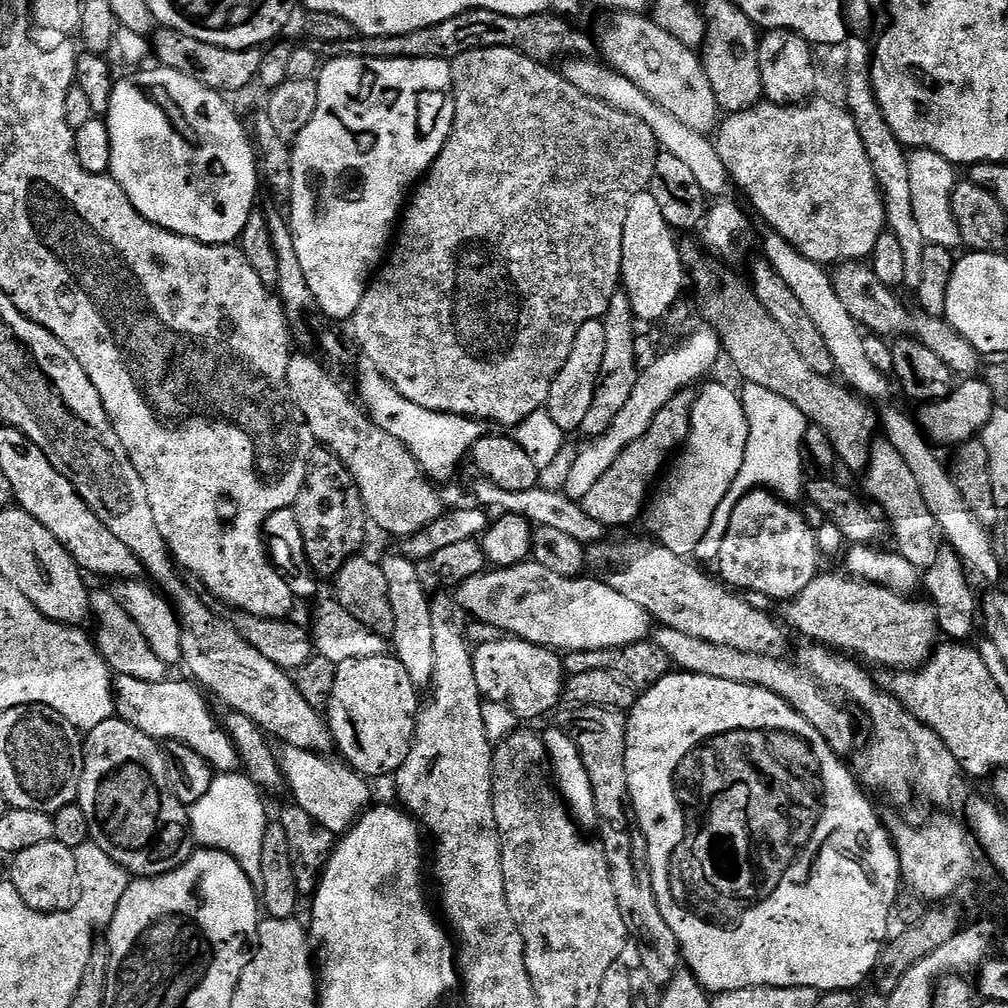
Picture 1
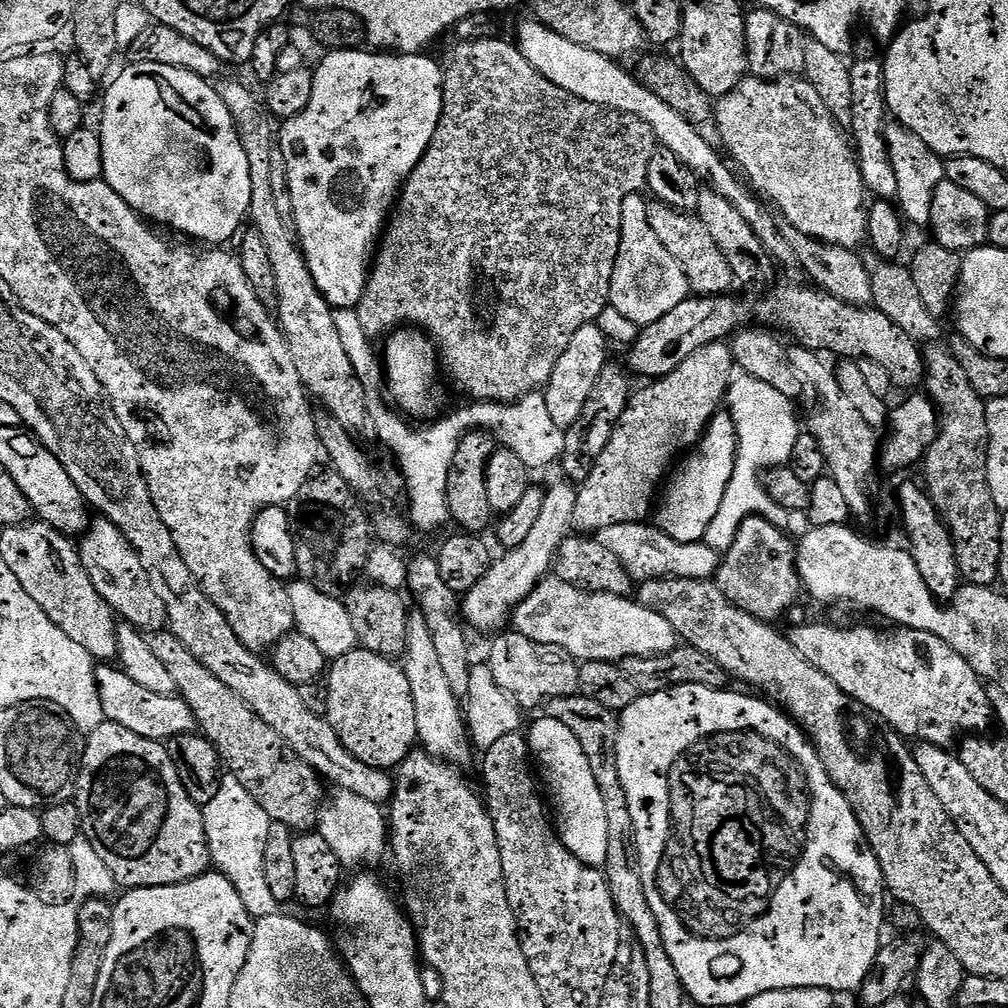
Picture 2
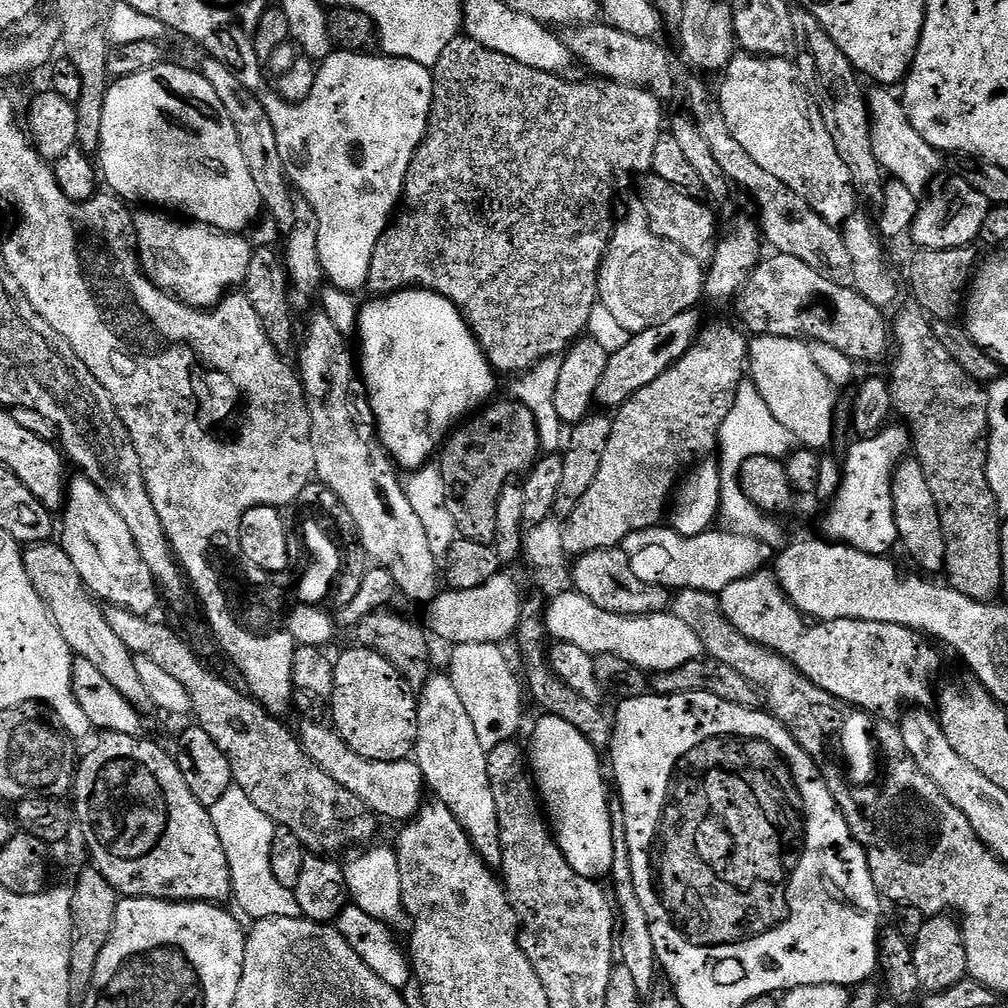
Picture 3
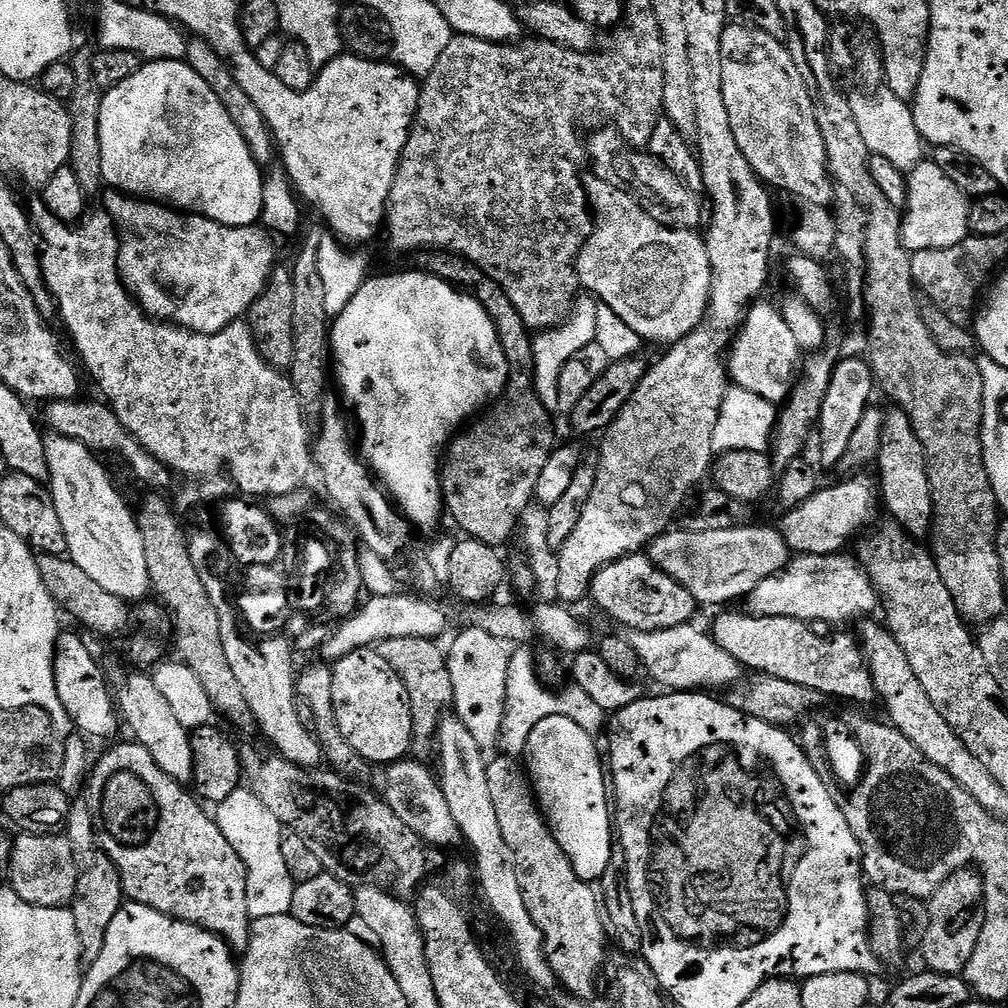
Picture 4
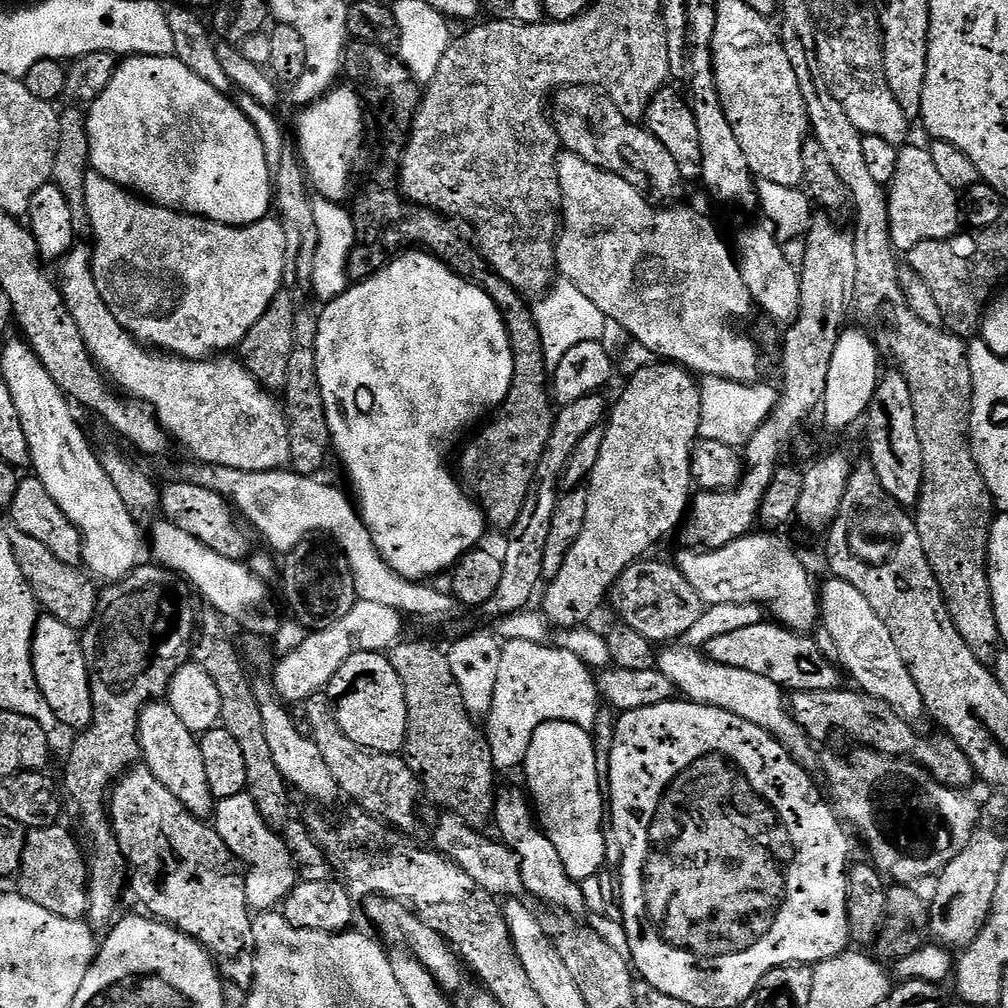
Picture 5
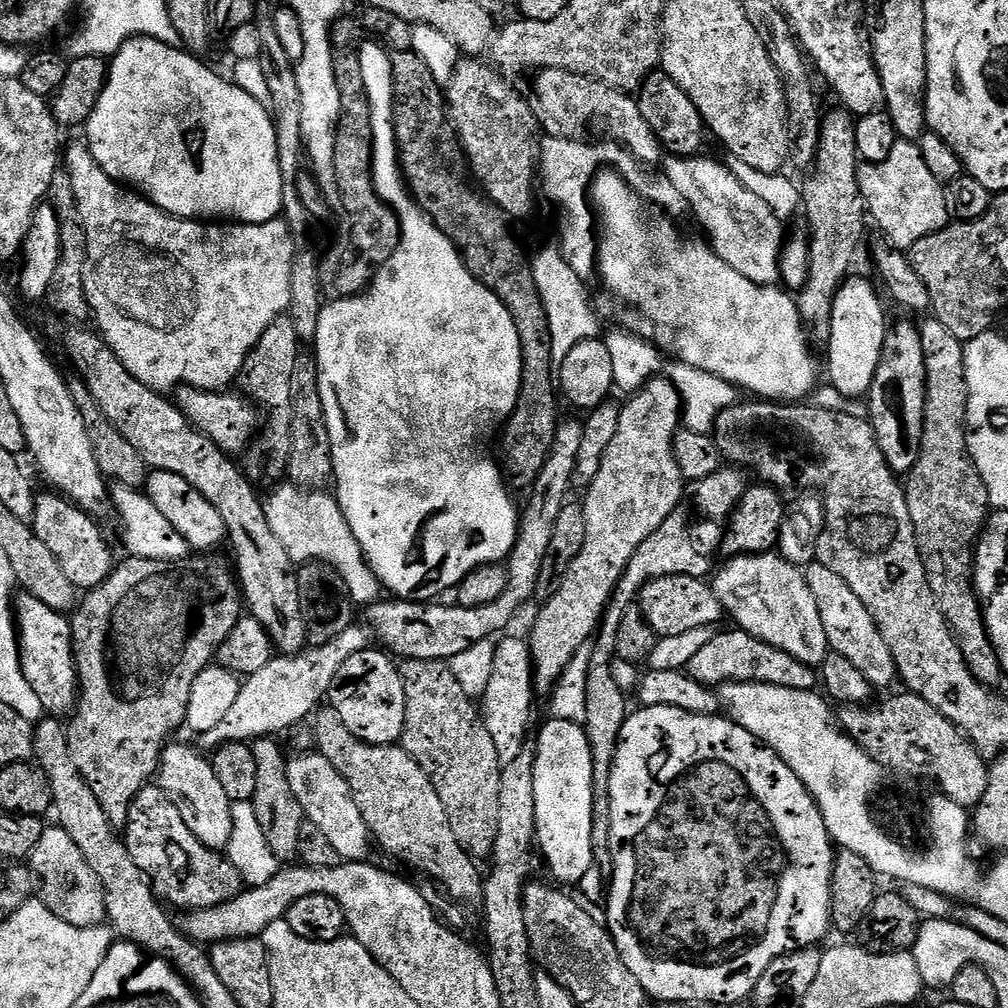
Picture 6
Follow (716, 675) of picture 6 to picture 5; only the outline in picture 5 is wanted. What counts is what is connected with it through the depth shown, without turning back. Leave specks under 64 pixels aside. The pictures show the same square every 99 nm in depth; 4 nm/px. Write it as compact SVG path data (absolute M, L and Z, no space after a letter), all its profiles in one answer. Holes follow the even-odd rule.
M779 622L745 626L743 630L722 634L710 641L702 652L708 659L722 666L738 666L738 670L750 670L750 674L762 674L762 678L770 678L770 682L774 682L789 693L834 690L842 684L841 669L835 663L828 661L826 655L818 650L811 635L793 632Z

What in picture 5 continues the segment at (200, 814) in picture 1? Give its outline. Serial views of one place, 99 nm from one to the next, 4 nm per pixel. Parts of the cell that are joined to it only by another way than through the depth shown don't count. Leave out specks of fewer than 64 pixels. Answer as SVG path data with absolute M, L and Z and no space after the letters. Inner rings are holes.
M245 792L219 801L214 808L214 827L226 846L246 865L244 889L249 907L256 912L275 909L298 882L298 873L283 837L261 818L257 804Z

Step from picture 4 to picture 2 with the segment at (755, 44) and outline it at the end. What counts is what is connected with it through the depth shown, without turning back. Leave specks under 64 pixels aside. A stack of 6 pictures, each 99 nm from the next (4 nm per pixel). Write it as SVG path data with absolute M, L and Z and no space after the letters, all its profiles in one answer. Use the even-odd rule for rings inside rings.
M749 74L730 90L730 94L719 97L715 106L723 147L728 147L729 154L740 163L739 171L745 172L747 183L761 197L769 196L780 207L779 215L784 215L791 227L823 244L837 244L853 250L867 241L869 205L864 204L866 189L857 153L849 137L840 133L843 132L841 125L836 123L830 110L826 110L826 102L822 102L822 94L818 94L816 85L803 75L764 80Z

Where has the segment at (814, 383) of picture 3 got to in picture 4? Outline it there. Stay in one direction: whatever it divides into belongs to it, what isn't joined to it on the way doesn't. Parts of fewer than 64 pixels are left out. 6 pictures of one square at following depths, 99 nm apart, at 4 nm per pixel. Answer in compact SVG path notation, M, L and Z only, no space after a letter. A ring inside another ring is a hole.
M756 302L747 309L742 320L742 327L735 333L726 356L726 367L731 383L742 390L750 390L750 394L758 394L766 398L773 406L783 405L784 401L792 394L792 389L798 380L798 369L802 364L802 349L794 340L790 326L786 326L784 315L774 303L760 304Z

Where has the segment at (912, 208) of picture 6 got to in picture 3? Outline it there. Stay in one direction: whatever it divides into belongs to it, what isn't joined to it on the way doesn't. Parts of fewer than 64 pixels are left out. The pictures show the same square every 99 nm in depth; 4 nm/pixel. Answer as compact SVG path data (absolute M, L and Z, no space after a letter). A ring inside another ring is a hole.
M951 179L941 188L933 187L927 193L928 201L919 205L910 233L910 240L917 244L917 249L966 248L977 243L982 222L986 222L990 207L988 200L982 198L982 194L978 194L978 190L971 188L964 180Z

